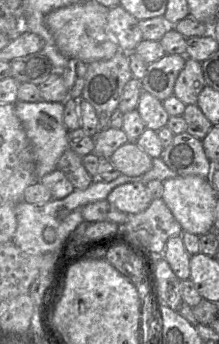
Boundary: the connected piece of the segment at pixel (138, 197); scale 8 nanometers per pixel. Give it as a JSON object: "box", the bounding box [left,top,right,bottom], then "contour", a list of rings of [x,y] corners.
{"box":[106,182,153,215],"contour":[[[130,182],[112,189],[106,200],[118,211],[133,215],[144,211],[153,199],[148,194],[146,184]]]}

